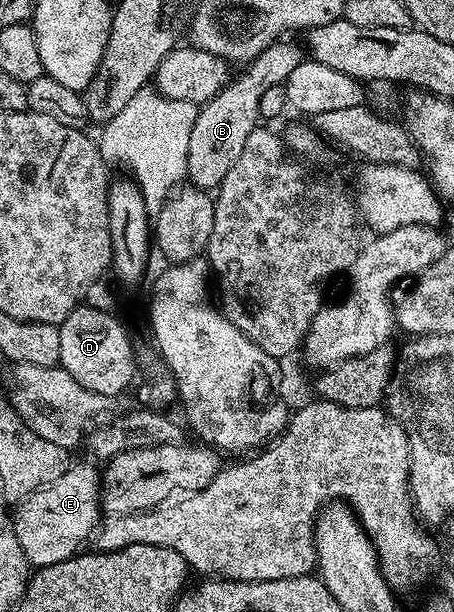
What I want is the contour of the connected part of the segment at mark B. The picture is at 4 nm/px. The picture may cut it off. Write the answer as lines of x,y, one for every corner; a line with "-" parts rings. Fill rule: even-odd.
289,39
272,41
266,49
240,70
229,84
217,93
210,101
197,110
195,127
191,127
191,143
187,143
187,177
198,189
216,190
223,183
227,171
239,159
243,146
247,144
247,135
259,128
262,120
259,111
259,98
267,92
267,87
284,85
285,80
299,67
303,59
300,44

